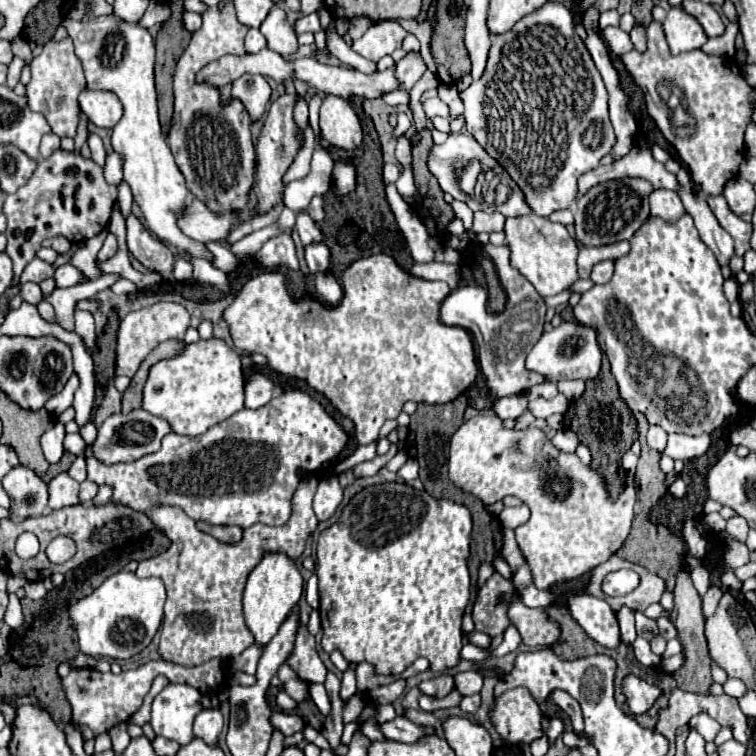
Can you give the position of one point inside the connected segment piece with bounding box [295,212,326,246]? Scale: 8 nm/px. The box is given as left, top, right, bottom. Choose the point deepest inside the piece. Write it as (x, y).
(308, 232)

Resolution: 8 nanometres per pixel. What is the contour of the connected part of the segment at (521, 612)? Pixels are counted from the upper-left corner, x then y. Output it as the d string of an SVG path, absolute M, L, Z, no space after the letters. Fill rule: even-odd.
M518 597L510 605L508 615L512 619L512 625L520 631L522 641L530 647L546 647L548 643L554 643L558 639L558 625L550 623L542 609L530 609L522 601L518 601Z

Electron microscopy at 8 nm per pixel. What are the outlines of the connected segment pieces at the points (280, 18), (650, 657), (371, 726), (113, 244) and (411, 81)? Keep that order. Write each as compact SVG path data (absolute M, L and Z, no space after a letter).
M276 5L264 19L260 33L266 37L268 47L280 55L294 55L298 51L296 33L294 33L292 25L286 21L284 11Z
M636 637L636 641L632 643L632 647L634 647L634 653L636 653L636 659L638 659L642 665L650 665L650 667L660 665L660 657L650 651L650 645L648 645L646 639Z
M368 719L368 721L360 727L360 733L368 737L371 741L382 741L382 739L384 739L384 735L378 731L374 719Z
M108 233L104 239L104 245L98 253L98 259L110 259L114 253L118 253L118 241L116 241L114 233Z
M408 53L394 67L394 77L398 77L398 89L410 93L410 89L416 85L416 81L422 77L424 71L426 71L426 65L420 59L420 55Z

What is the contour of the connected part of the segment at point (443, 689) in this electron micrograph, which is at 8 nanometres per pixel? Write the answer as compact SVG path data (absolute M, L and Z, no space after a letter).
M438 675L438 677L432 677L432 679L426 679L418 685L418 689L426 695L434 695L434 697L444 697L452 691L454 687L454 681L452 681L452 675Z

